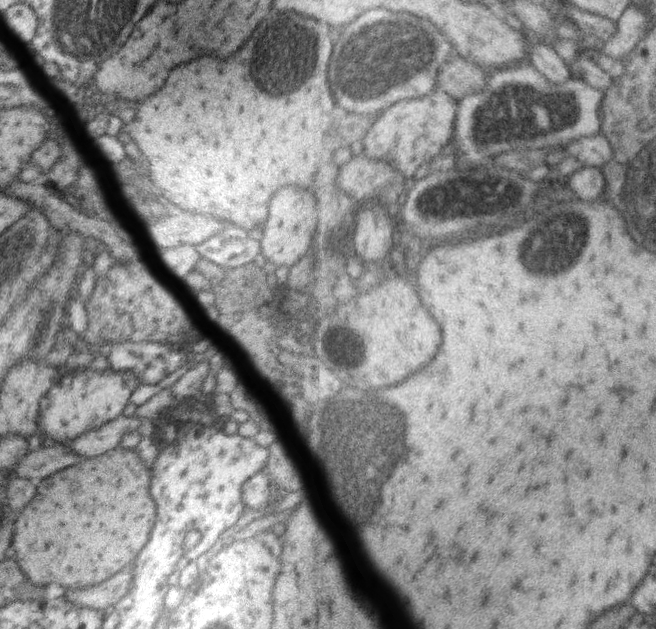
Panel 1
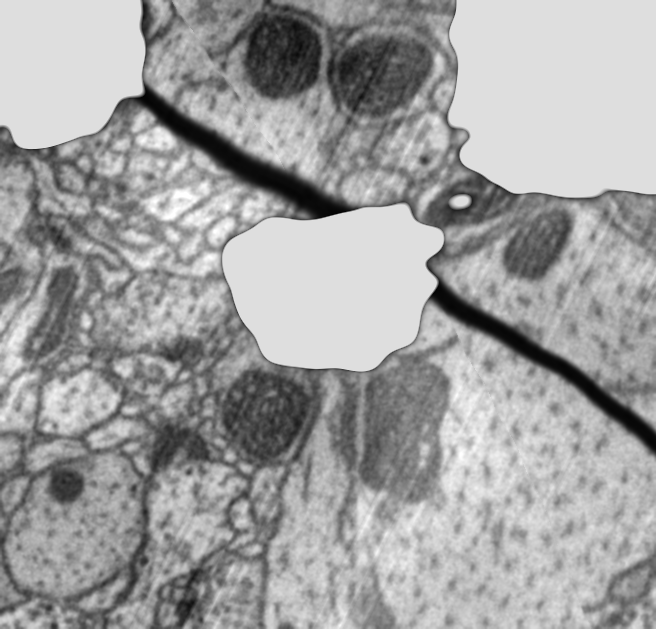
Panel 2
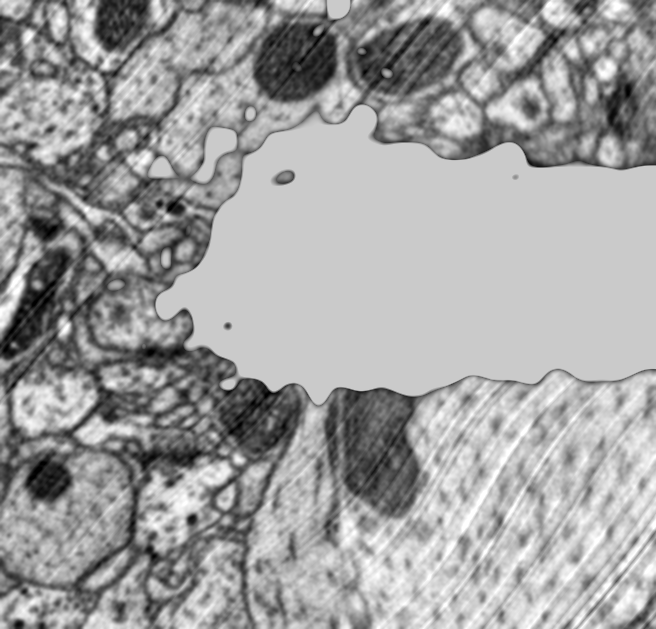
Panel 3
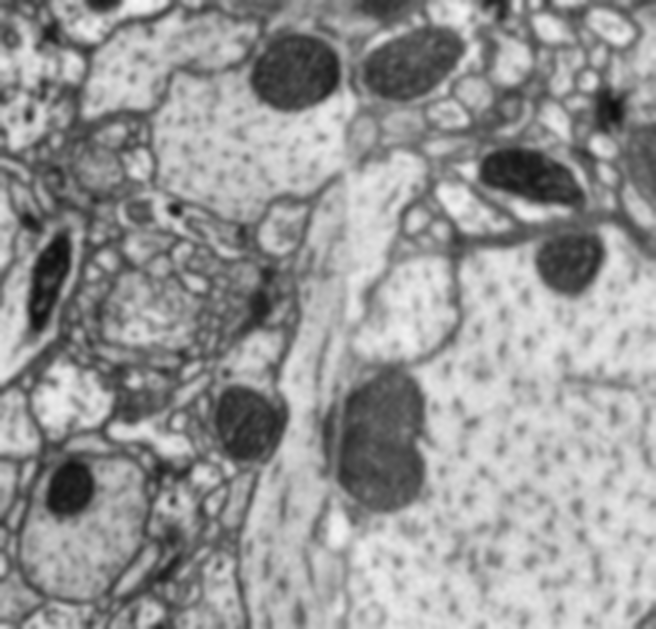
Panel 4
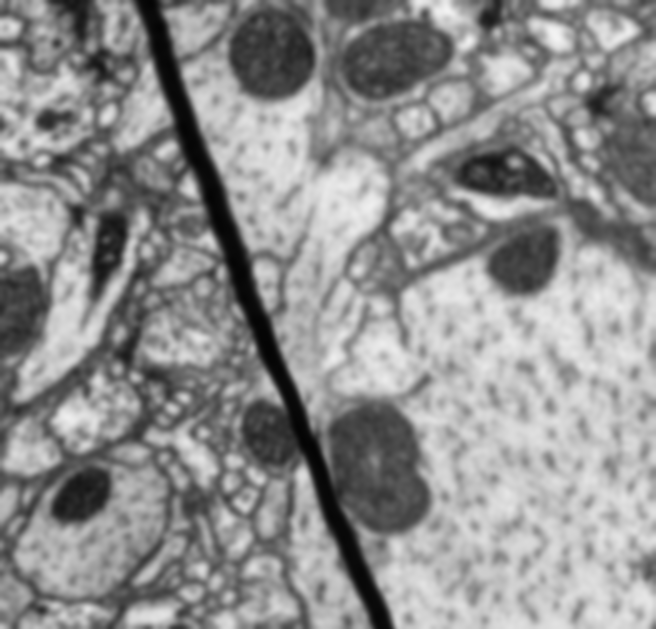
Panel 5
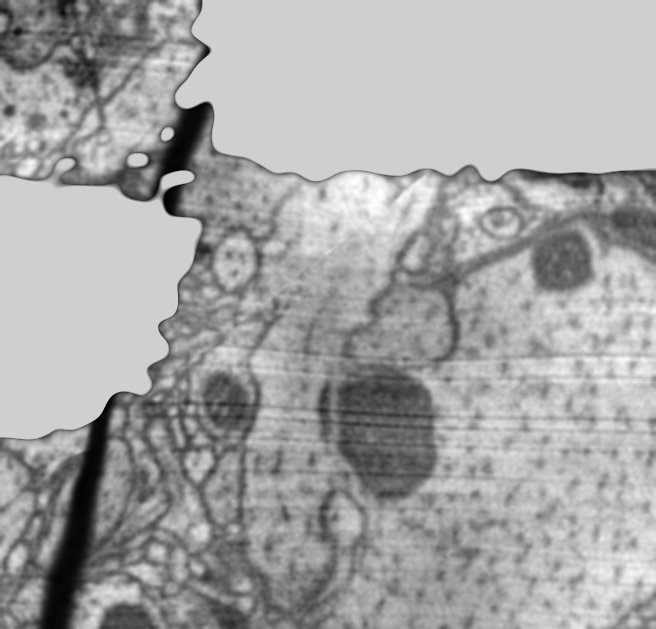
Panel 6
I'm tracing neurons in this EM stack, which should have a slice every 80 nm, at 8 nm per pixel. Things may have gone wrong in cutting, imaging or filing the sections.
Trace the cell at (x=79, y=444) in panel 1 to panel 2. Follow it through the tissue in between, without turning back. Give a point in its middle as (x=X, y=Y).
(x=119, y=429)

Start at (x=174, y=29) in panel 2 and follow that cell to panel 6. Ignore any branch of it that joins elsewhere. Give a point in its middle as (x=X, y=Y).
(x=162, y=106)

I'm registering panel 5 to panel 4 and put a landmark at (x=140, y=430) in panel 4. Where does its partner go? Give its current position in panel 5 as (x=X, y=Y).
(x=163, y=439)

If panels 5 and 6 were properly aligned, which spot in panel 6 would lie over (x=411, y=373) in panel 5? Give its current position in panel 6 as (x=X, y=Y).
(x=438, y=340)

